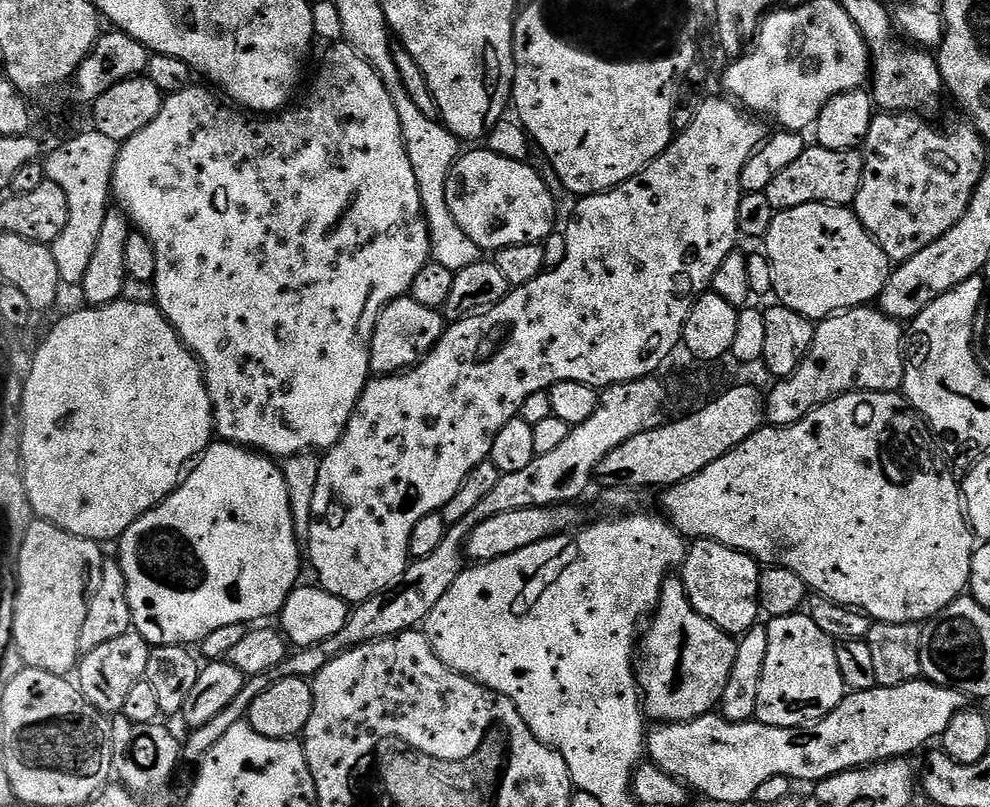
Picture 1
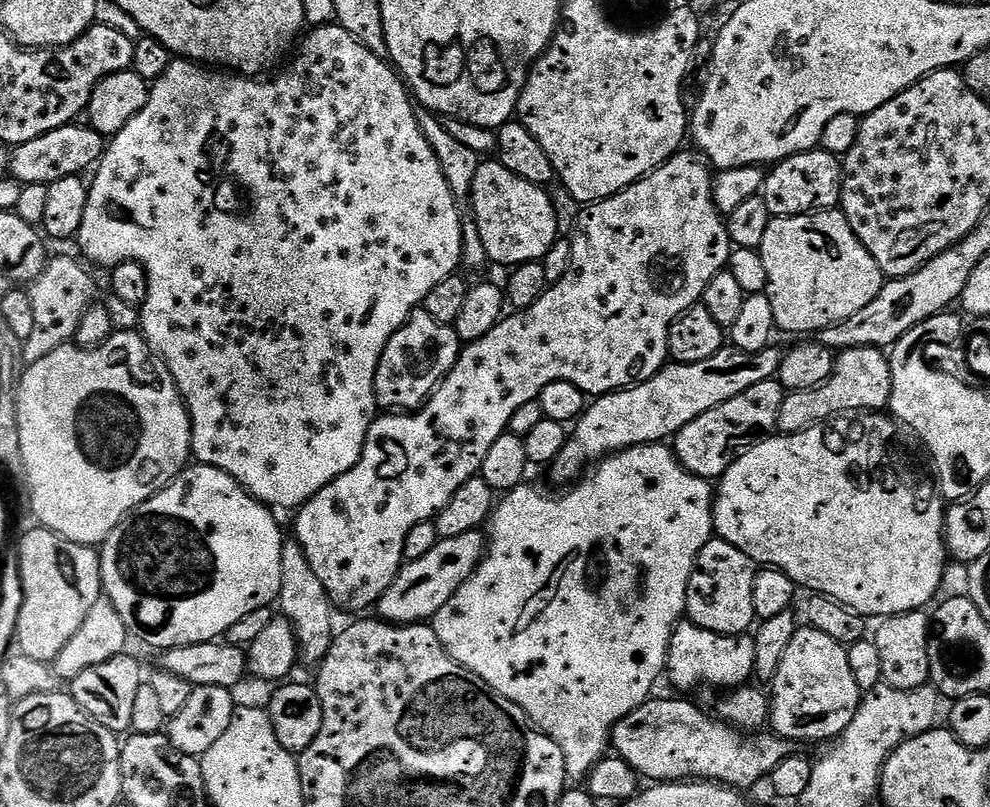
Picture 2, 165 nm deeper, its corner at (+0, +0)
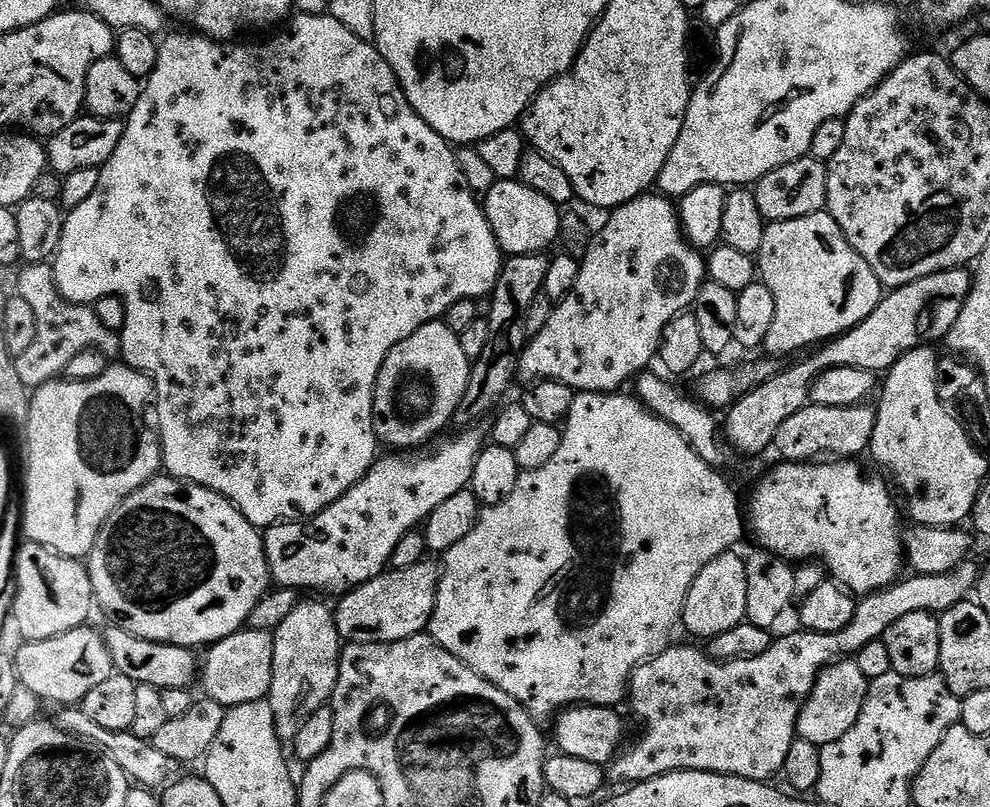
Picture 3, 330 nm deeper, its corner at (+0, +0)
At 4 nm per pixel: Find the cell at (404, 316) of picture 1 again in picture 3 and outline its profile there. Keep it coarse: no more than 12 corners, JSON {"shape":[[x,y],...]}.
{"shape":[[435,320],[376,379],[377,441],[416,450],[459,412],[472,364]]}

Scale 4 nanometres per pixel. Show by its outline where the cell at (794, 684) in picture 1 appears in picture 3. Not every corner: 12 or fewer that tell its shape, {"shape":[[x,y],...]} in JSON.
{"shape":[[852,658],[823,668],[797,737],[838,742],[858,722],[869,683]]}

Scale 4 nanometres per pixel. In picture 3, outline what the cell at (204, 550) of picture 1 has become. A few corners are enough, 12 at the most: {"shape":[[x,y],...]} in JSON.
{"shape":[[167,474],[86,558],[115,627],[193,650],[270,588],[261,529]]}

